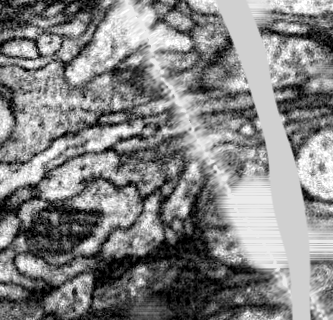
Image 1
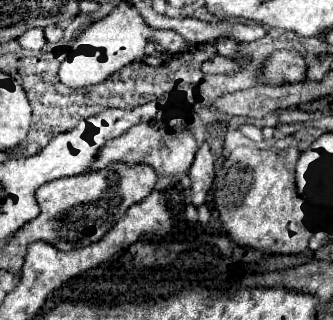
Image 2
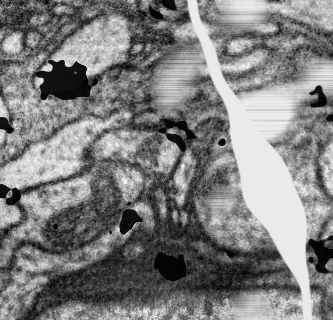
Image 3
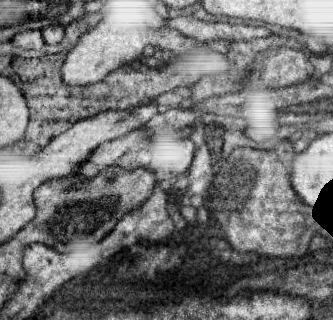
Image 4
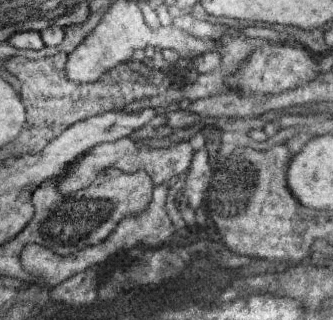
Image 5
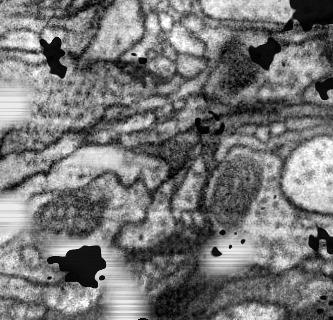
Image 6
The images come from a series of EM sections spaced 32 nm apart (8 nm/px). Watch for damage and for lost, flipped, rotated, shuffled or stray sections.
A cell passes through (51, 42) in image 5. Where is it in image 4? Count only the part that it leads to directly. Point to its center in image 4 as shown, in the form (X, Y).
(53, 35)

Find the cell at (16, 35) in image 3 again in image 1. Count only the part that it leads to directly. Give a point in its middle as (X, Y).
(25, 49)

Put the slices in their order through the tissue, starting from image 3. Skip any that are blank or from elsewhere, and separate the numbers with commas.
3, 2, 4, 5, 1, 6

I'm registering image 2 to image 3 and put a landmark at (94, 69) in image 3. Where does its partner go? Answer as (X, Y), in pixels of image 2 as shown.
(117, 62)

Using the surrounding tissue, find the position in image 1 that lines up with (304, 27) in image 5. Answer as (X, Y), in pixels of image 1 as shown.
(313, 18)

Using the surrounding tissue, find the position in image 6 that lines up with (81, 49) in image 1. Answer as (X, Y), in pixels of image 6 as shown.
(85, 41)

